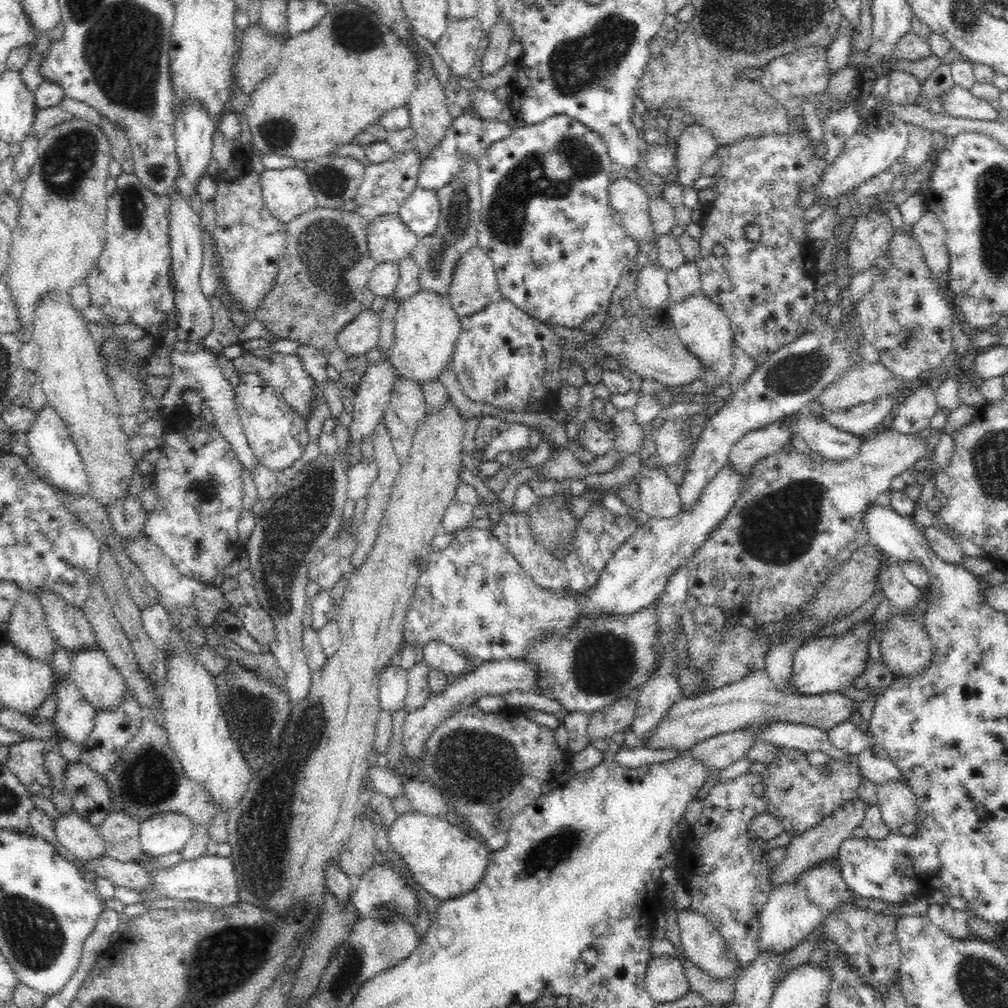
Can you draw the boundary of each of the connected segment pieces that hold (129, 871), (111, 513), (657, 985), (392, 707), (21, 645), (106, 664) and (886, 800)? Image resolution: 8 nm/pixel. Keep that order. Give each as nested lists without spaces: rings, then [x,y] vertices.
[[[108,855],[84,861],[83,869],[94,872],[97,877],[108,878],[115,886],[122,886],[142,893],[150,886],[150,874],[139,862],[119,861]]]
[[[128,493],[124,500],[117,498],[106,506],[108,506],[108,516],[111,518],[112,526],[122,539],[134,540],[143,531],[149,512],[144,510],[138,496]]]
[[[669,955],[649,960],[645,987],[650,998],[659,1003],[680,1000],[691,991],[682,961],[678,956]]]
[[[388,664],[379,672],[378,683],[380,708],[393,713],[405,706],[408,690],[406,669]]]
[[[22,594],[18,597],[6,634],[7,640],[28,657],[48,664],[53,661],[55,638],[41,600],[36,595]]]
[[[92,645],[87,649],[82,649],[71,656],[71,662],[69,676],[95,711],[118,708],[122,702],[123,694],[127,691],[125,678],[101,648],[98,649],[96,645]]]
[[[906,779],[890,780],[877,785],[876,806],[891,836],[900,835],[902,824],[915,820],[917,798]]]

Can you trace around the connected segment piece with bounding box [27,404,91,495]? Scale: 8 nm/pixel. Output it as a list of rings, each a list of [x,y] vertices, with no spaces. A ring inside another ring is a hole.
[[[45,405],[34,420],[33,428],[27,433],[27,448],[30,462],[45,474],[46,481],[54,488],[64,489],[72,495],[90,494],[90,483],[85,470],[80,451],[73,442],[64,420],[56,413],[54,408]]]

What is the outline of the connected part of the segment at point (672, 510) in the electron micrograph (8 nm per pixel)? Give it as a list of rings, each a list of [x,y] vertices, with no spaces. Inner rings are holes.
[[[661,467],[650,468],[648,476],[640,479],[640,506],[649,518],[672,518],[681,511],[679,488]]]

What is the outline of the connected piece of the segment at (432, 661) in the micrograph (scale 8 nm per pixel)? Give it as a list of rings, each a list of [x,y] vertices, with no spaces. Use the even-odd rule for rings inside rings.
[[[432,640],[423,646],[424,661],[430,668],[434,668],[448,675],[450,678],[459,677],[467,672],[467,657],[458,654],[448,644]]]

